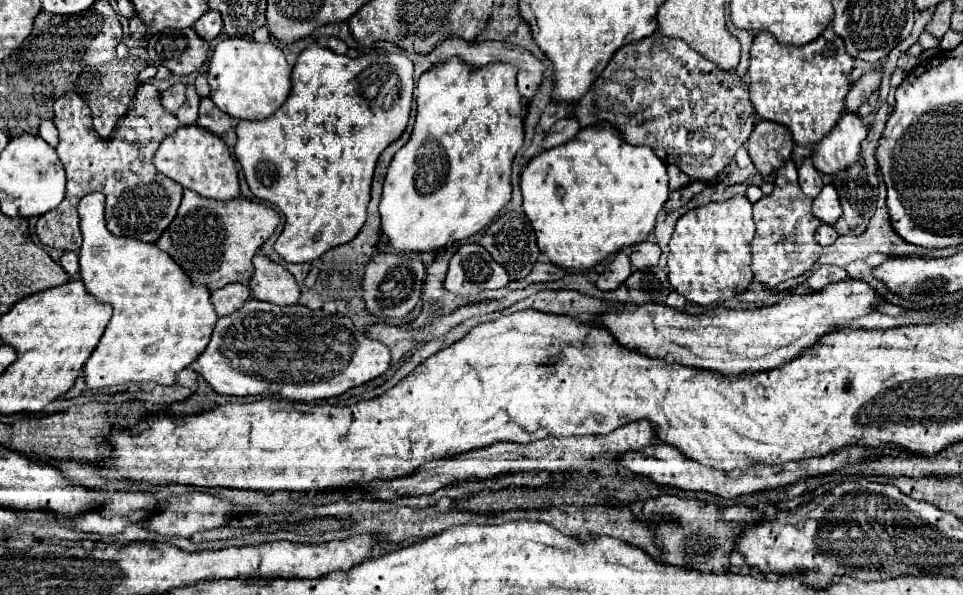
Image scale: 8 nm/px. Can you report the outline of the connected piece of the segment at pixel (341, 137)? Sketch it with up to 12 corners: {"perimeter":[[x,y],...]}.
{"perimeter":[[312,43],[268,119],[238,121],[274,249],[314,261],[366,221],[414,65]]}

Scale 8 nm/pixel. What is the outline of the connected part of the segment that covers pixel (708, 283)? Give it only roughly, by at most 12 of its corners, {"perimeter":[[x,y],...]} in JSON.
{"perimeter":[[744,195],[682,215],[672,289],[702,307],[752,283]]}

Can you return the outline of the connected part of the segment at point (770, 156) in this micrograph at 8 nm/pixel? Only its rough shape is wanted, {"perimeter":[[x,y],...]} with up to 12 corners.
{"perimeter":[[760,121],[746,143],[766,177],[790,159],[792,135],[784,125]]}

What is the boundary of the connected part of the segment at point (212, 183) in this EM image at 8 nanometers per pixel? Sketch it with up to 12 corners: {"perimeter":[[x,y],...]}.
{"perimeter":[[196,125],[166,137],[154,165],[184,189],[240,197],[226,143]]}

